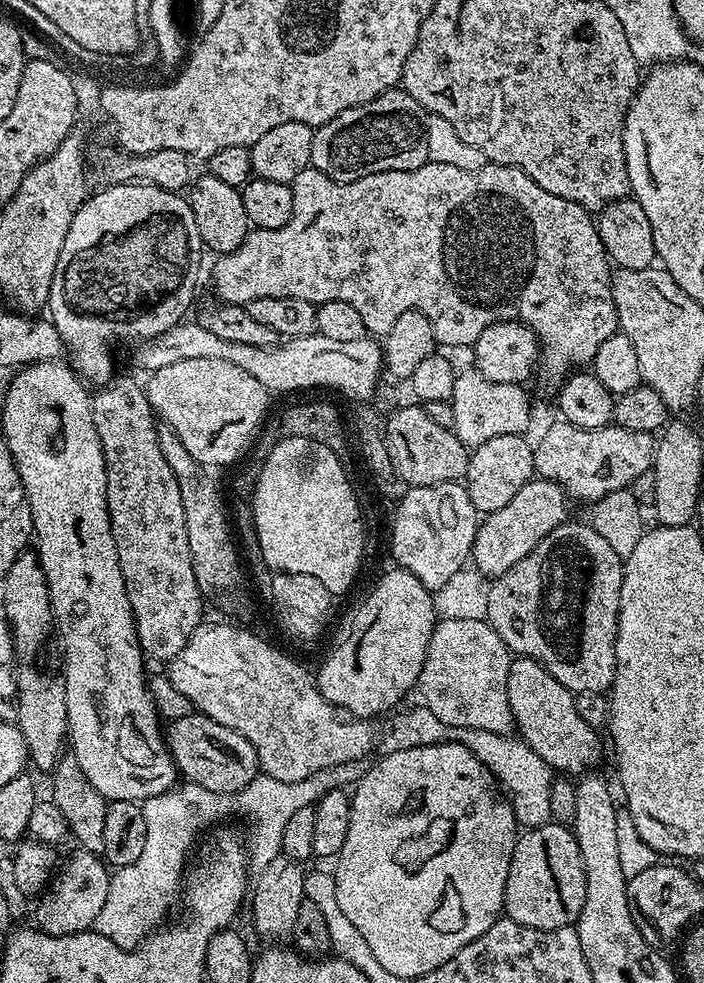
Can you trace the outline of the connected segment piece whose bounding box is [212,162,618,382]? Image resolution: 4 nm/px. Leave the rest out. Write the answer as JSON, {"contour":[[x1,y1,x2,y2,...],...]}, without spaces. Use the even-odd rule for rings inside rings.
{"contour":[[431,162,418,166,418,170,390,170,382,174,366,174,366,178,358,178,349,184,339,184,336,180,331,180,326,174,322,174,314,167,303,168,292,180,292,193,294,194,294,210,290,222,286,222,286,226,275,228,274,230,266,230,265,228,253,227,248,233,248,237,242,242,242,246,238,246,238,250,223,253,219,257,220,260,216,264,216,269,212,272,212,284,216,287,216,292,221,301,225,304,239,304,246,306,250,302,254,302,258,298,265,296,266,298,302,298,311,304,321,304,322,302,350,302,350,306,354,306,354,310,358,310,362,322,366,322,366,330,369,334,376,338,383,338,390,330,390,326,394,326,396,319,401,314,406,314,406,310,418,310,422,314,426,314,426,318,430,318,430,326,434,326,434,334,436,335,437,345,452,344,456,340,456,336,468,336,468,340,475,342,478,334,482,334,482,330,486,330,486,326,497,324,503,320,517,320,519,324,525,324,536,339,540,341,540,359,539,367,544,368,544,372,550,379,560,382,565,379,573,370,583,369,585,366,591,365,594,354,598,354,598,346,602,346,602,342,606,342,606,338,610,338,618,331,616,323,616,307,614,306,614,298,612,297,612,273,613,265,610,263,608,252,604,249,602,238,599,236,597,221,594,219,593,213,588,212,582,206,578,206,574,202,570,202,566,198,558,198,558,194,550,194,550,190,542,190,542,186,538,186,538,182,534,182,522,170,518,170,514,166,502,166,501,164,484,163,481,168,471,172,470,170,458,170,458,166,442,166,441,164,433,164]]}

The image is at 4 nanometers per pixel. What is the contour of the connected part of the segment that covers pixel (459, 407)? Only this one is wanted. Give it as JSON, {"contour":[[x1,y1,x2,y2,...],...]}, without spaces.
{"contour":[[475,367,457,371,454,394,450,401,454,410,453,434,471,450,490,442,490,438,502,438,502,434,524,436,532,420,532,404,528,401,527,387,506,382,490,382,482,378]]}

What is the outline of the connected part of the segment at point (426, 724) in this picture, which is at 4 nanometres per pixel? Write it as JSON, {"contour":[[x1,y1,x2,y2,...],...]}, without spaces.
{"contour":[[426,706,420,708,408,708,405,712,397,711,391,717,388,729,382,732,378,740,378,748,381,753,397,752,398,750,410,750,414,746,430,746,431,744,465,744,478,762,487,766,493,778,506,793,506,799,512,805,516,815,517,825,525,829,537,828,552,820,550,814,550,785,554,779,554,770,530,746,523,740,510,734,494,734,490,730,474,730,473,728,459,728,458,726,446,726,430,714]]}

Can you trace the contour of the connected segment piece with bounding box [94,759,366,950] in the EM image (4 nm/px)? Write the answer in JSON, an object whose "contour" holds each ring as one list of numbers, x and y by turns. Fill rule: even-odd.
{"contour":[[358,759,330,766,298,782,280,782,278,778,258,774,240,792,215,792,197,784,180,782,162,794,154,794,142,804,146,818,146,842,142,846,142,854,138,862,117,868,111,873,106,906,102,906,102,914,98,914,95,931,101,932,119,948,139,948,169,919,168,911,177,907,186,880,184,863,188,860,192,843,199,838,200,832,226,819,231,812,248,816,246,860,253,873,265,870,274,858,282,855,282,830,288,819,297,810,311,808,329,794,355,785,356,781,364,777,364,763,363,759]]}

